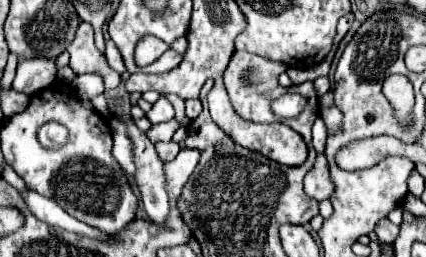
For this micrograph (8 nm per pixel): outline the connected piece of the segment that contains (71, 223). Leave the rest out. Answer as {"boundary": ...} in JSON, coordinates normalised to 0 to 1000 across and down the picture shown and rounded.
{"boundary":[[[73,735],[45,743],[45,751],[49,751],[49,767],[59,774],[63,813],[68,813],[92,860],[101,860],[101,868],[110,868],[110,875],[124,875],[124,883],[143,883],[143,891],[153,891],[153,899],[171,899],[171,907],[181,907],[181,914],[200,914],[200,922],[209,922],[209,930],[232,930],[232,938],[256,930],[246,907],[228,899],[223,883],[200,875],[200,868],[171,852],[171,844],[167,844],[157,821],[148,821],[124,774],[110,774],[110,767],[101,767],[101,759],[92,759],[92,751],[73,743]]]}

